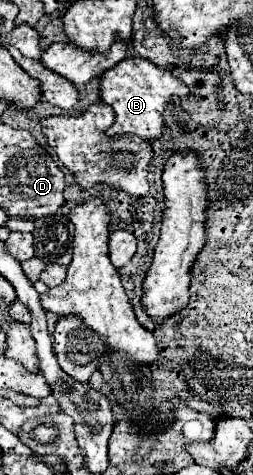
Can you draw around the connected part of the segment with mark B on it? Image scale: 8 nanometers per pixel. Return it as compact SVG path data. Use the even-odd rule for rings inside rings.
M139 55L127 57L109 71L103 71L99 89L101 89L101 99L115 109L115 123L105 133L109 137L121 133L133 133L147 141L161 135L165 125L163 111L169 105L169 101L177 101L189 95L189 89L183 85L181 79L173 77L167 69L161 69L149 59L143 59Z

